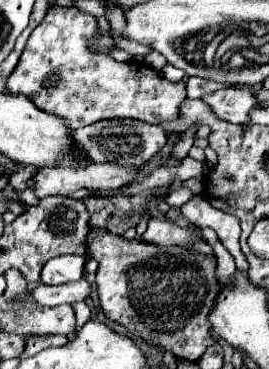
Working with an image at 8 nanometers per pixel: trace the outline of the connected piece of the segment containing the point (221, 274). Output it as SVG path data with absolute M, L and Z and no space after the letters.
M201 229L203 233L203 239L213 247L215 251L215 257L217 257L217 279L221 285L231 285L231 277L235 275L235 261L233 257L229 255L229 251L221 245L221 241L217 239L215 231L213 229Z

